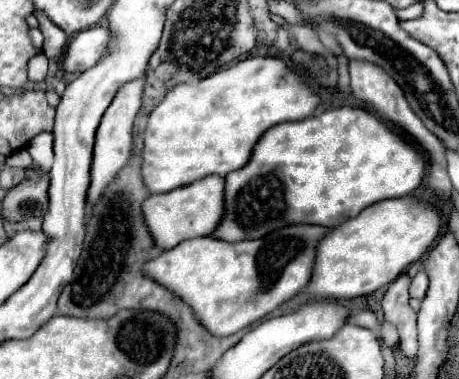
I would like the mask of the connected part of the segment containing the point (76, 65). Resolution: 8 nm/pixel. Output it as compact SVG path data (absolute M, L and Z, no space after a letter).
M92 27L86 31L76 33L68 47L64 49L62 69L64 73L82 73L88 67L96 65L100 55L108 49L108 29L106 27Z

